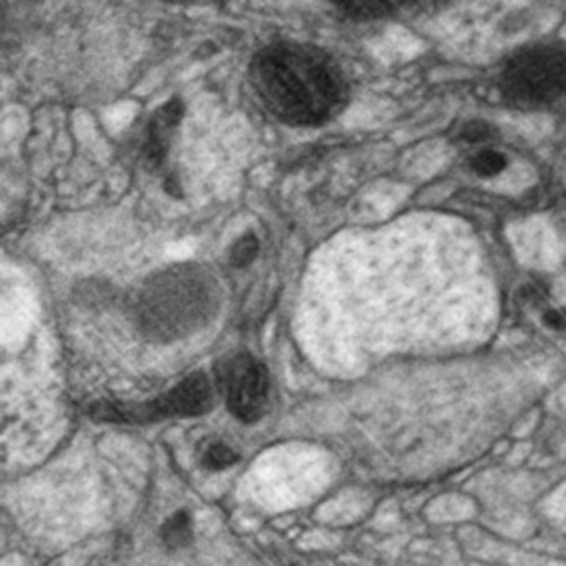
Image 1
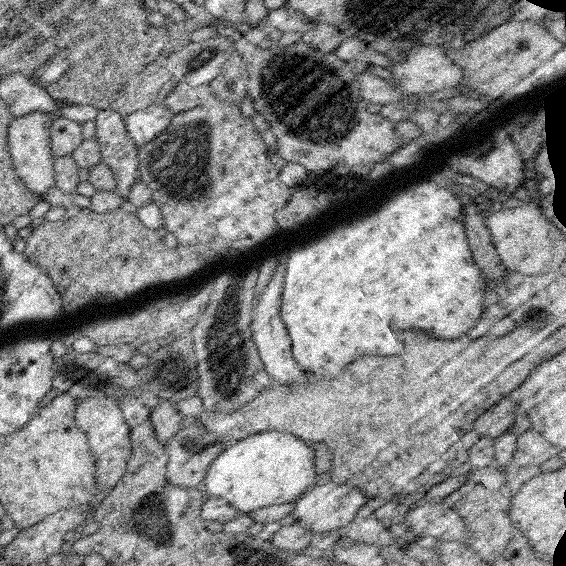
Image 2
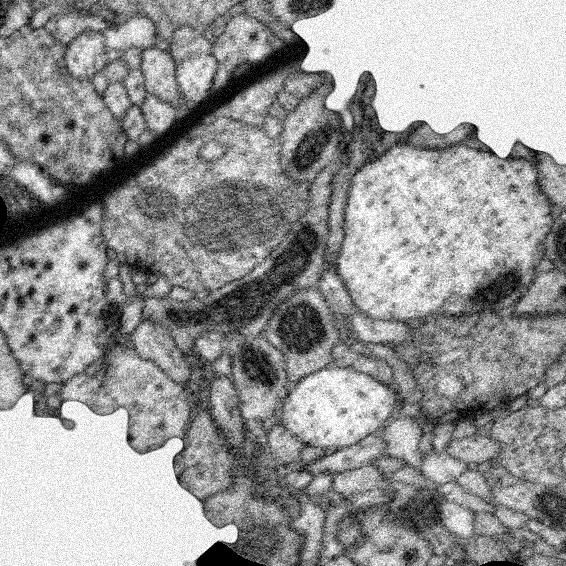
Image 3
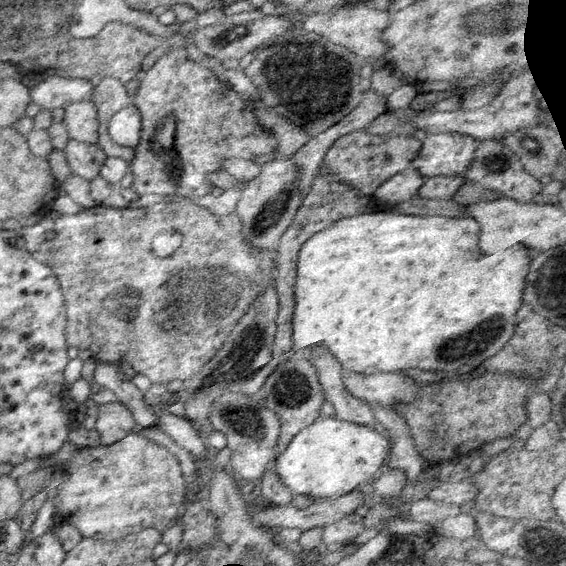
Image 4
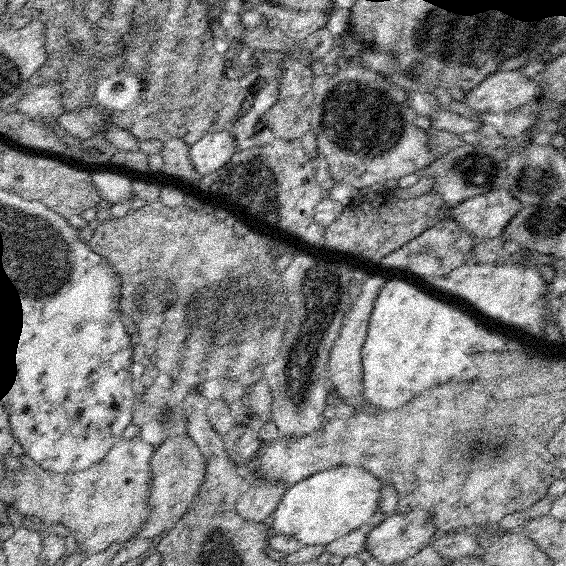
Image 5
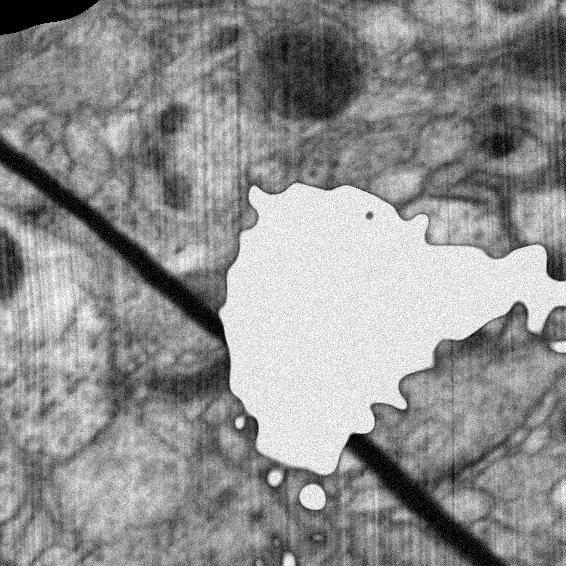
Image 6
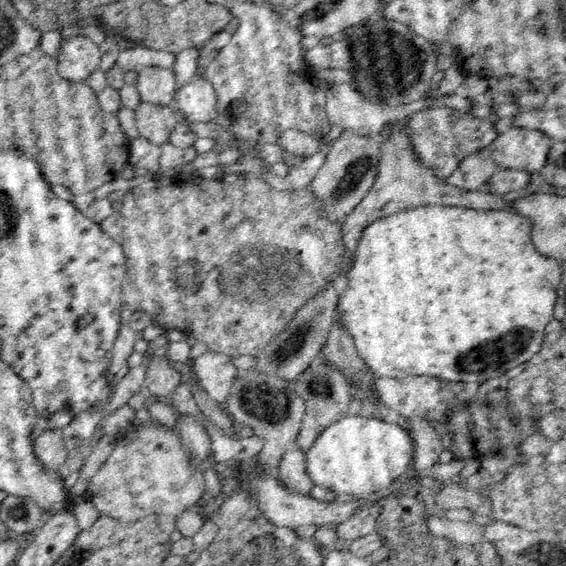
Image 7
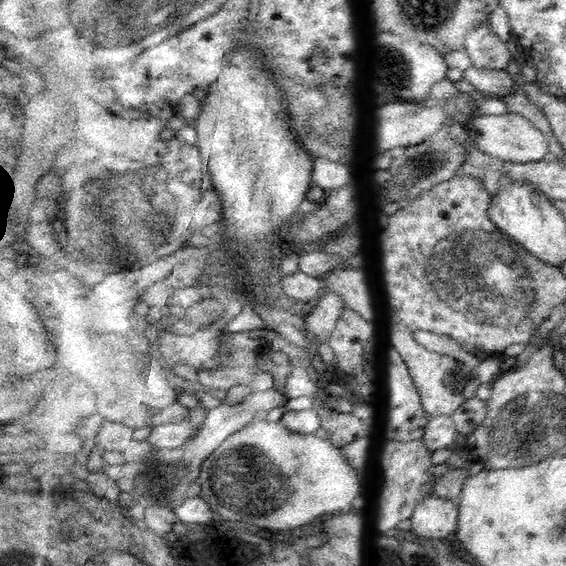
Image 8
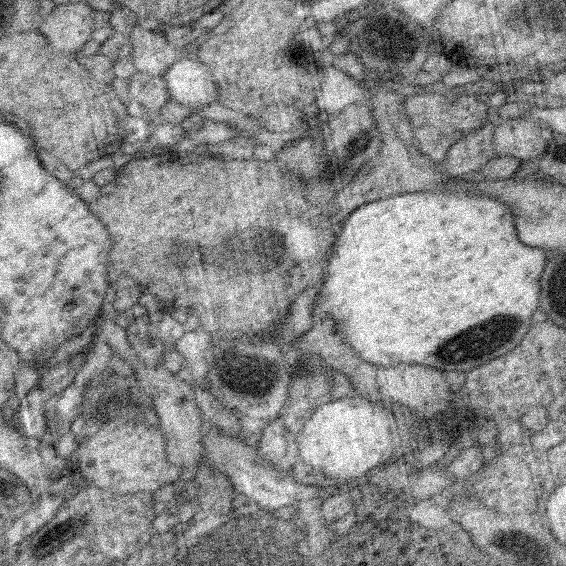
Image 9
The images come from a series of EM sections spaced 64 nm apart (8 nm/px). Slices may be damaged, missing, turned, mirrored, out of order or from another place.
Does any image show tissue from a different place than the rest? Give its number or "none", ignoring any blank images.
8

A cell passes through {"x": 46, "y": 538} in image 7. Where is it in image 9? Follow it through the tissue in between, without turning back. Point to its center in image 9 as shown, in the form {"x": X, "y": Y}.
{"x": 20, "y": 531}

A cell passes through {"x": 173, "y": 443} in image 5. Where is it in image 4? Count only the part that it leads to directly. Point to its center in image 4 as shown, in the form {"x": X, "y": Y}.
{"x": 115, "y": 422}

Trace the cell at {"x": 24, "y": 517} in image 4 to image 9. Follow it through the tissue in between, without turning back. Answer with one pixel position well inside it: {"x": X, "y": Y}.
{"x": 31, "y": 412}

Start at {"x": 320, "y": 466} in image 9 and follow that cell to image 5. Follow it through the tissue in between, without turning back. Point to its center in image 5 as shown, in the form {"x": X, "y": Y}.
{"x": 338, "y": 502}

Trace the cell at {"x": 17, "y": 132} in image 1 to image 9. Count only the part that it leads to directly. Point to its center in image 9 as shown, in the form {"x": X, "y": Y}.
{"x": 69, "y": 28}

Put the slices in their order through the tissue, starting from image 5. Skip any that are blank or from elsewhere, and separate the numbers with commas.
5, 2, 1, 6, 3, 4, 7, 9

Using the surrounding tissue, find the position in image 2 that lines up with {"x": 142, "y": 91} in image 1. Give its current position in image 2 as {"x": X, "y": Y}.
{"x": 175, "y": 102}

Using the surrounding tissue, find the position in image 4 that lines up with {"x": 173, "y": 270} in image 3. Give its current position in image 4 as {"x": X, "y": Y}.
{"x": 130, "y": 366}

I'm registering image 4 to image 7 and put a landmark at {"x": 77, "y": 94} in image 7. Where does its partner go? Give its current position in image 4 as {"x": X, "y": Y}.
{"x": 10, "y": 129}

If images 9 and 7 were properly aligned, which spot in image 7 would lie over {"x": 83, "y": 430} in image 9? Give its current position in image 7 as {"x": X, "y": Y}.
{"x": 104, "y": 453}

